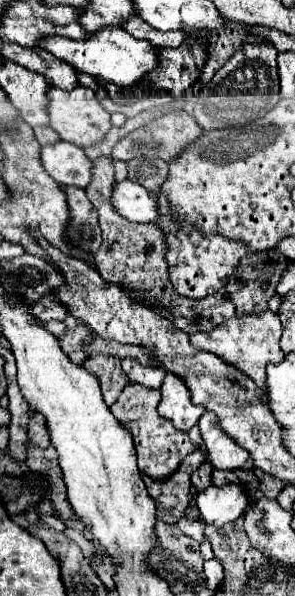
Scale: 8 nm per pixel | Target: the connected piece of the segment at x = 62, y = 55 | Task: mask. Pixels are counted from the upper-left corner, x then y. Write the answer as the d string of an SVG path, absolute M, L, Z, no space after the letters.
M109 27L105 31L97 31L91 33L89 39L83 41L73 41L67 37L45 37L45 41L41 41L41 47L51 51L57 59L67 61L69 65L73 65L77 71L81 73L89 73L101 81L113 83L121 89L131 89L135 87L147 73L151 73L153 69L159 67L159 47L155 47L153 43L145 41L145 39L135 39L133 35L129 35L127 31L119 29L119 27Z

